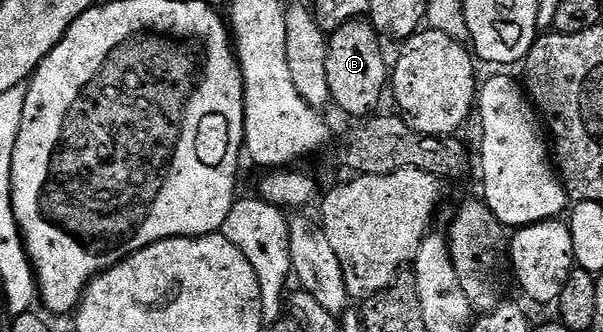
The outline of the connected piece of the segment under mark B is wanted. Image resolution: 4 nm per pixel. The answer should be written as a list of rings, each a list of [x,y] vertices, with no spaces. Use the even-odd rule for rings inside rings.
[[[367,20],[346,22],[330,35],[327,43],[325,69],[329,76],[331,102],[339,105],[345,113],[352,114],[355,120],[366,119],[383,94],[385,98],[389,86],[389,58],[387,62],[382,45],[379,33]]]

